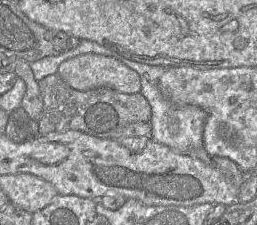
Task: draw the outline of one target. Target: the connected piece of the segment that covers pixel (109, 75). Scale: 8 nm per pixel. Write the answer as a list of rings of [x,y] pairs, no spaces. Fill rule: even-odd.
[[[83,54],[62,62],[57,74],[71,88],[88,91],[107,87],[125,94],[138,93],[141,80],[137,72],[115,58]]]

